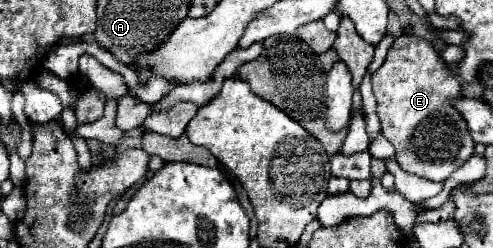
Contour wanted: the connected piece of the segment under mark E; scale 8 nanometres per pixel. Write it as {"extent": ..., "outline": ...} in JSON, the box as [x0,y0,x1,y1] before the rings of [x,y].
{"extent":[372,35,474,181],"outline":[[[410,35],[394,39],[384,65],[372,75],[372,89],[378,103],[376,113],[382,123],[382,135],[392,143],[396,151],[396,161],[404,171],[424,177],[428,181],[444,181],[474,155],[474,141],[468,133],[466,121],[450,105],[452,99],[462,95],[460,81],[450,73],[446,63],[438,57],[438,51],[428,41]]]}

